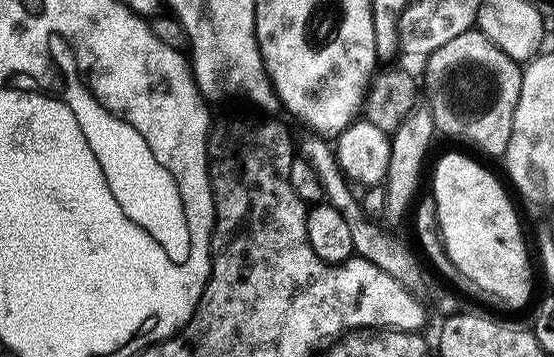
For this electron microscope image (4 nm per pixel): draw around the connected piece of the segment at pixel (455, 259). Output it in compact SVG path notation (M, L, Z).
M450 152L438 160L434 168L434 201L432 207L438 217L438 228L442 242L446 246L448 258L460 270L460 274L468 274L476 286L484 286L495 301L503 300L514 308L529 305L530 291L534 288L534 280L530 277L530 256L526 253L526 240L522 237L522 224L518 221L518 212L510 201L502 184L482 164L461 156L458 152Z

